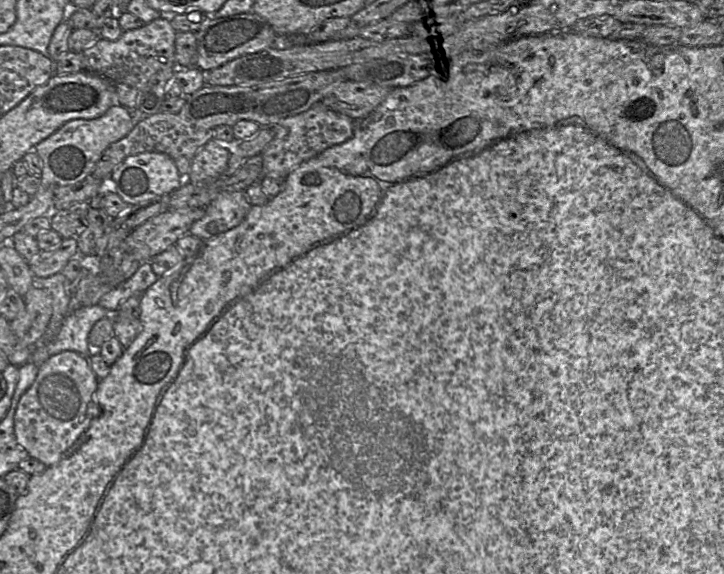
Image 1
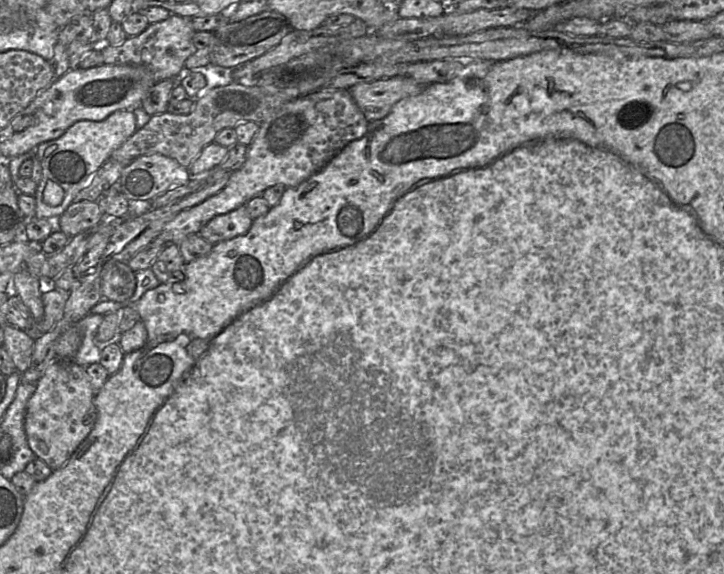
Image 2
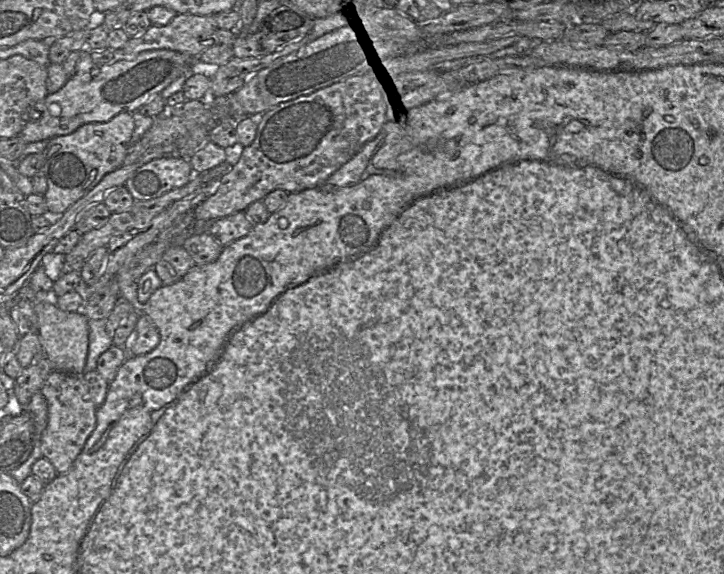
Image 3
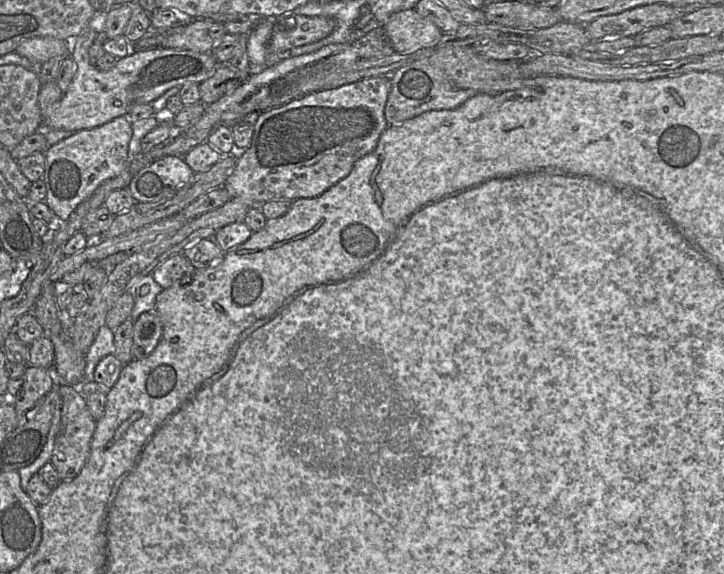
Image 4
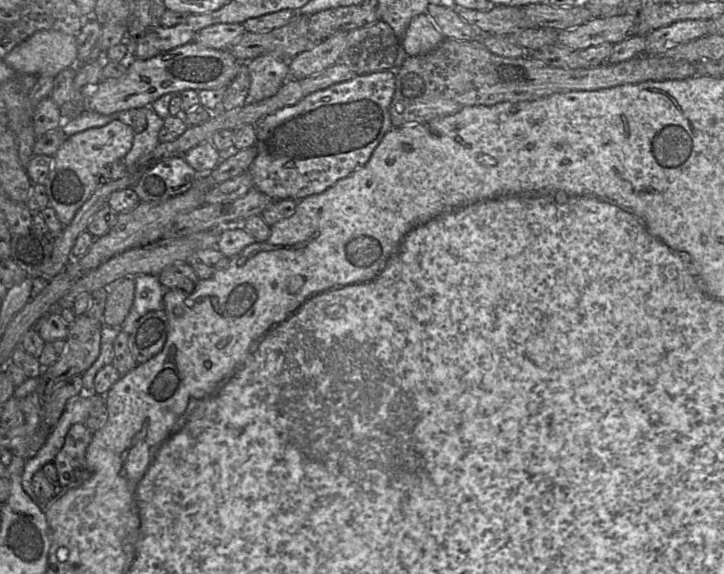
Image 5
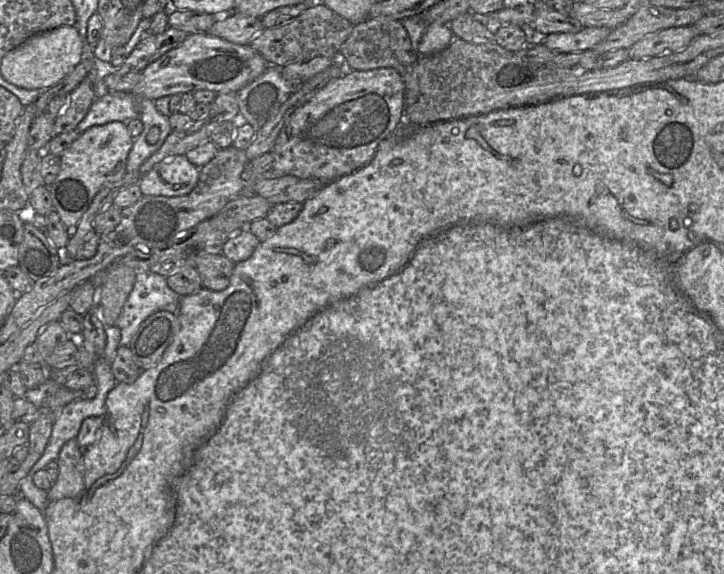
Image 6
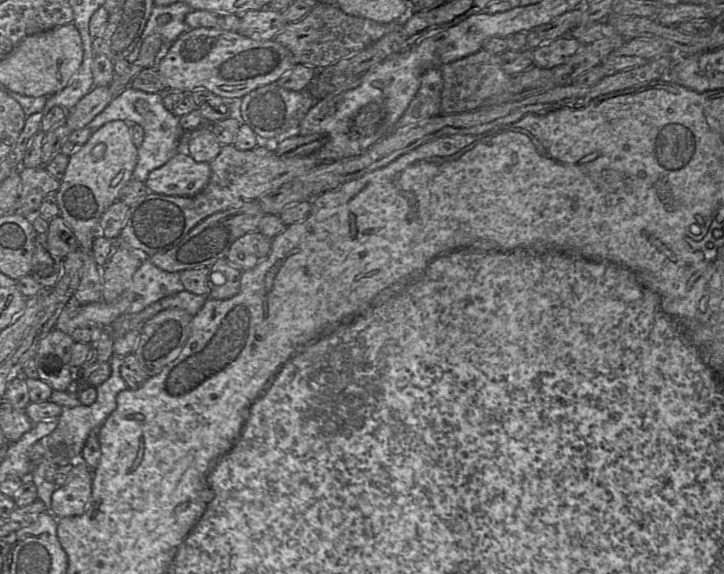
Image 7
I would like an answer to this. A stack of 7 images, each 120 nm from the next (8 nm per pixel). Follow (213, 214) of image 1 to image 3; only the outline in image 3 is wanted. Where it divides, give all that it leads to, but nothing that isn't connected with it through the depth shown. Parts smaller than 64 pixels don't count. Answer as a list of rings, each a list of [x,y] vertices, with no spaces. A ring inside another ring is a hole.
[[[237,212],[211,222],[207,232],[221,246],[227,246],[231,242],[245,237],[252,227],[253,224],[245,212]]]

